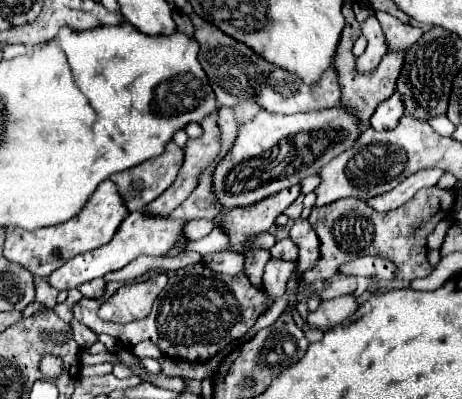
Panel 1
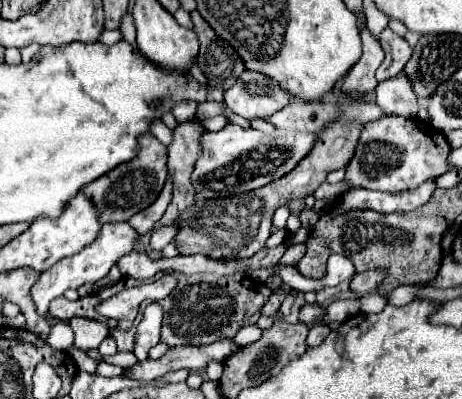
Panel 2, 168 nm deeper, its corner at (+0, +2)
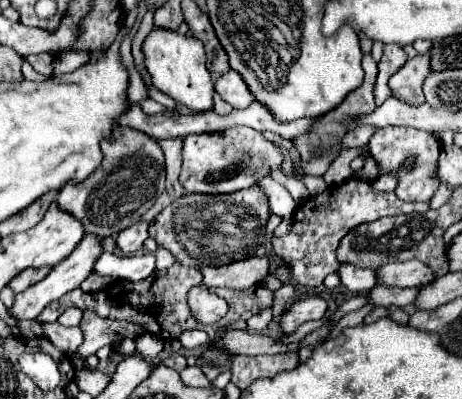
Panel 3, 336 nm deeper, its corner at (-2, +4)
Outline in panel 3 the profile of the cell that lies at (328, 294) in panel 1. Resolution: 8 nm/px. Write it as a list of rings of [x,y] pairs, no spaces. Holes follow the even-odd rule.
[[[420,261],[388,263],[376,269],[376,283],[386,287],[420,287],[432,279],[430,269]]]

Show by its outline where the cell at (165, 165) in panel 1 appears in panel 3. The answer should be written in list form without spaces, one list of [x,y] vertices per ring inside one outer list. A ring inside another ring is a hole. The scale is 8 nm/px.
[[[116,127],[114,137],[114,141],[102,141],[104,161],[94,175],[86,183],[62,187],[58,193],[58,205],[76,215],[86,233],[98,237],[116,237],[122,229],[136,223],[164,191],[164,153],[158,141],[130,127]]]

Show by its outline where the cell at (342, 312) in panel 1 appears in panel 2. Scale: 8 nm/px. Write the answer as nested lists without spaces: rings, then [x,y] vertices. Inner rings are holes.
[[[304,305],[302,309],[300,309],[300,321],[302,323],[306,323],[306,325],[314,325],[314,323],[318,323],[320,319],[322,319],[322,315],[324,315],[324,311],[322,311],[322,307],[320,305]]]

